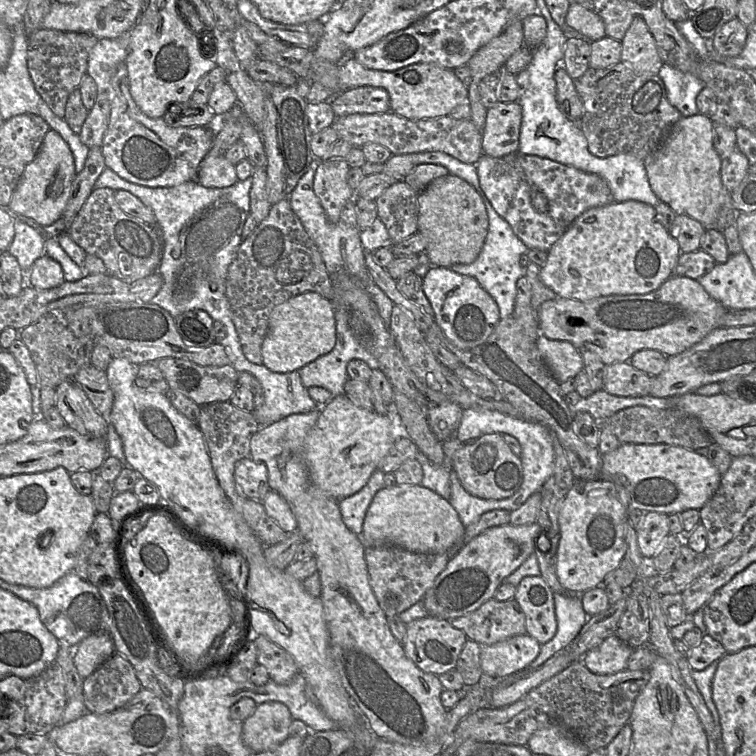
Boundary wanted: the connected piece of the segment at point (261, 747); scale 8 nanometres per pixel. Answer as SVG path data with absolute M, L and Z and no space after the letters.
M277 701L257 705L254 713L243 722L242 739L254 753L265 752L283 743L290 735L293 718L289 708Z

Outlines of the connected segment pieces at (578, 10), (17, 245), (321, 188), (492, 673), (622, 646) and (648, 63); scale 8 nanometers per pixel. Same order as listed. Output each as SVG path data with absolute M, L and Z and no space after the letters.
M571 1L566 27L593 42L606 36L604 22L599 15L575 1Z
M16 218L15 236L8 253L17 259L23 271L28 271L36 259L45 255L45 240L36 229Z
M345 159L320 160L314 176L314 192L328 220L338 223L346 203L355 199L347 182L350 167Z
M522 634L493 645L480 645L480 664L484 674L492 678L505 678L526 670L537 658L541 644Z
M610 635L599 646L588 651L581 661L594 674L610 675L626 669L634 648L616 635Z
M642 17L633 19L624 38L621 62L630 66L636 73L643 75L658 75L664 64L661 60L655 40Z

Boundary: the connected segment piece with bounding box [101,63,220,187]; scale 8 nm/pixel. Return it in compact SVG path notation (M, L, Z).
M125 63L117 68L111 84L113 99L110 120L101 147L105 166L121 178L147 187L175 187L187 181L197 181L198 167L212 148L214 136L220 131L220 122L207 127L171 127L163 118L154 119L146 116L131 96Z

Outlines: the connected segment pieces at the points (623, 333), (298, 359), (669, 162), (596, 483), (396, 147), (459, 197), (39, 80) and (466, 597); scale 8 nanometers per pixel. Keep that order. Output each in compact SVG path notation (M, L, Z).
M671 275L658 289L647 294L609 295L588 301L555 297L541 304L537 317L540 334L551 340L571 342L577 349L588 349L605 365L610 365L628 362L634 353L643 349L658 350L667 357L682 353L720 327L719 319L726 310L696 279Z
M306 292L277 305L270 313L268 332L262 344L263 364L277 373L299 371L332 351L335 343L336 321L332 302L316 292Z
M698 113L682 117L671 127L662 143L643 160L649 185L658 199L669 205L676 215L688 215L705 228L714 228L721 208L730 203L731 194L721 180L721 158L713 146L713 125L708 115Z
M627 443L620 444L615 450L602 455L602 470L597 479L594 480L575 480L573 486L568 491L565 501L558 515L558 523L560 530L560 540L556 554L556 575L565 592L572 594L582 594L590 589L601 586L605 577L611 571L615 570L622 559L626 555L626 542L624 526L629 513L633 509L640 509L647 512L659 512L667 515L672 513L681 513L687 509L700 510L707 501L714 495L718 489L722 475L718 472L715 466L709 461L707 456L704 456L697 451L692 451L681 446L670 444L635 444Z
M389 111L379 114L355 113L336 117L331 125L340 139L349 142L353 147L362 147L368 143L377 143L386 147L392 155L411 154L420 152L441 151L467 164L476 164L483 154L482 131L471 119L456 120L451 116L410 120Z
M451 173L431 181L418 194L418 232L427 239L425 254L432 266L451 267L476 260L484 245L489 220L476 189Z
M43 28L28 36L27 58L31 79L36 91L59 118L64 118L69 95L79 88L87 74L89 54L98 41L89 33Z
M534 522L528 525L512 525L491 527L464 544L449 560L445 569L436 577L431 588L422 598L427 615L451 621L478 609L487 600L494 597L503 580L513 573L535 550L535 539L540 526Z

